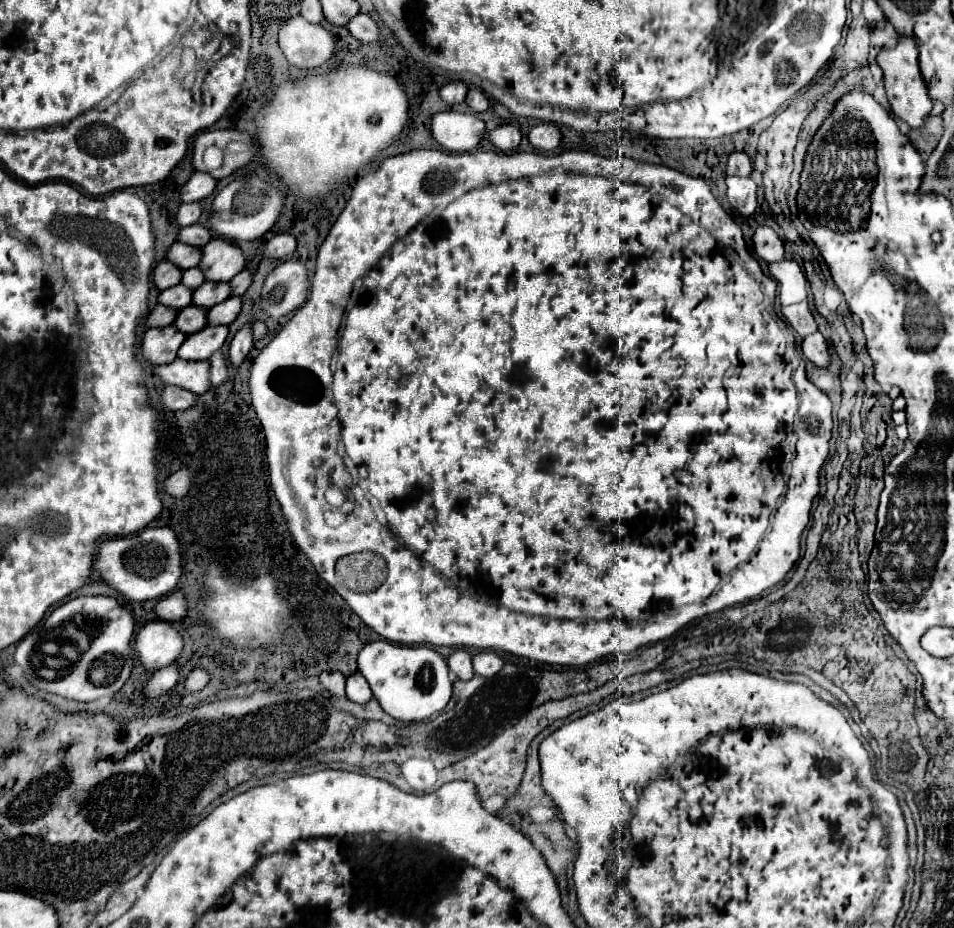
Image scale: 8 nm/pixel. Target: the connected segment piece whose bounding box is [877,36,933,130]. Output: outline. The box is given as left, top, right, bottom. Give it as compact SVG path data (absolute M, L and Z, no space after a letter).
M899 36L899 42L895 48L891 50L881 50L877 56L879 66L883 68L885 74L885 94L887 100L891 104L893 114L903 120L907 126L911 126L913 130L919 130L925 126L925 118L929 116L931 108L933 108L933 100L929 98L925 80L921 78L921 68L917 62L917 46L913 42L913 38L907 36Z

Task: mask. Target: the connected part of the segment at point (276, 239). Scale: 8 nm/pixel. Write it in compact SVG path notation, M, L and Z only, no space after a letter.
M277 234L265 244L263 256L267 254L273 260L285 260L285 258L289 258L295 252L295 248L297 248L295 236L291 236L291 234Z

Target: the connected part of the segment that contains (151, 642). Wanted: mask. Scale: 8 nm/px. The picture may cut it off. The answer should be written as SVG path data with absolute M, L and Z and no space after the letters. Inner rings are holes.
M149 622L135 636L135 652L147 672L173 664L181 650L183 638L169 622Z

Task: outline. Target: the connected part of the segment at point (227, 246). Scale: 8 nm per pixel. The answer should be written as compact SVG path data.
M211 238L201 248L201 262L197 268L203 270L205 280L229 282L245 268L245 256L233 242L225 238Z

